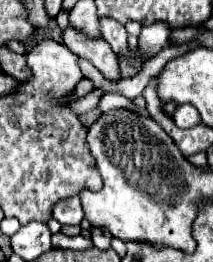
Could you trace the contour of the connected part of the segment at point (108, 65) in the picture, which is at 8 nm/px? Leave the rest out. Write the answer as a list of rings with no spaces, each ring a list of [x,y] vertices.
[[[68,24],[66,30],[62,30],[62,40],[76,56],[94,64],[104,74],[104,78],[108,78],[108,80],[120,78],[118,66],[116,66],[116,54],[112,52],[112,48],[106,40],[88,38],[80,30],[76,30],[72,24]]]

